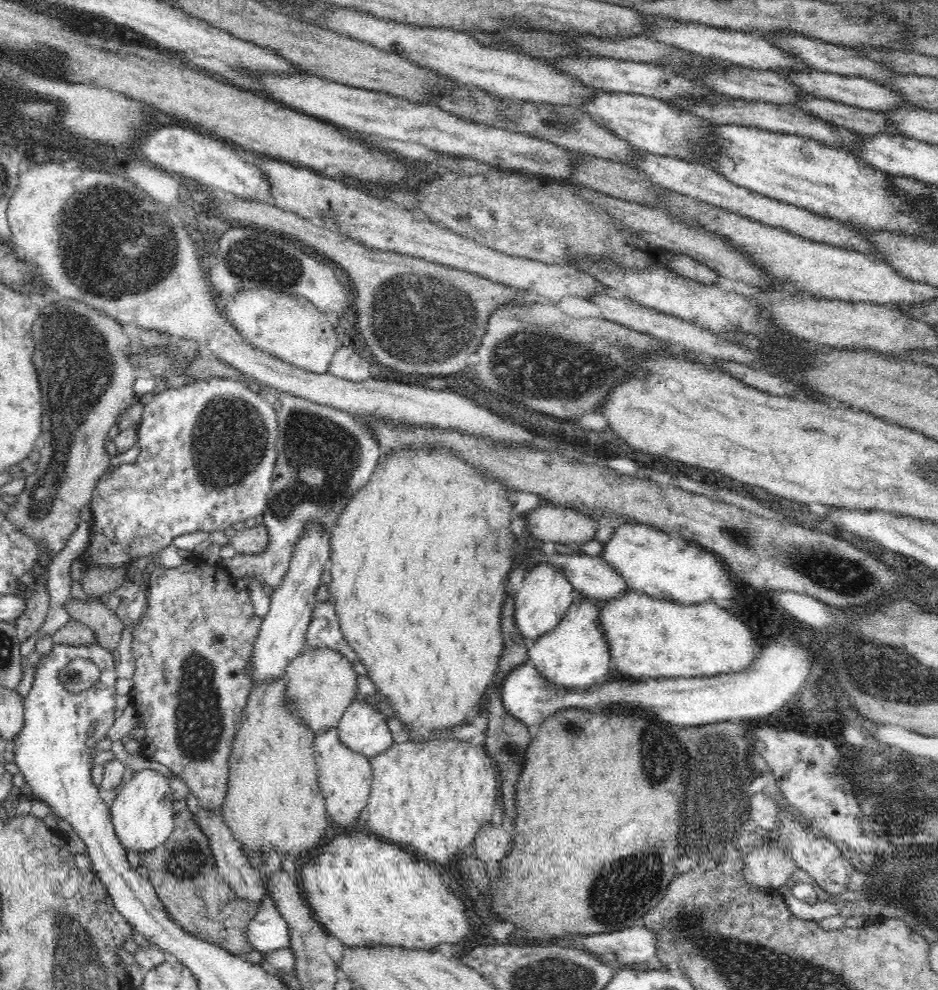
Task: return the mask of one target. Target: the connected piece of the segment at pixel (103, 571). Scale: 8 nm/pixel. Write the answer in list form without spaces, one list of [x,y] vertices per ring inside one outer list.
[[[90,566],[81,580],[82,590],[89,597],[100,597],[117,590],[130,575],[130,566],[107,568],[107,566]]]

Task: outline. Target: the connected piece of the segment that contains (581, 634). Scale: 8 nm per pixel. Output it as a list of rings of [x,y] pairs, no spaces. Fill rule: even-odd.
[[[592,601],[572,603],[552,632],[528,645],[528,662],[539,670],[549,684],[566,690],[582,690],[597,686],[606,674],[612,672],[612,657],[599,623],[599,608]]]

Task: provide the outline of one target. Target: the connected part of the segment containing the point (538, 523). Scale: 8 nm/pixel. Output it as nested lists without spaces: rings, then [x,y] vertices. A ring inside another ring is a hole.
[[[538,503],[526,516],[530,534],[543,543],[547,541],[570,545],[597,540],[596,532],[602,528],[599,521],[584,516],[574,509]]]

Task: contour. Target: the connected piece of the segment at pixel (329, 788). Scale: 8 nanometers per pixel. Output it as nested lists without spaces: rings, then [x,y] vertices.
[[[334,726],[315,736],[315,761],[318,767],[318,782],[330,821],[335,822],[338,828],[353,829],[360,812],[365,810],[372,788],[373,770],[369,758],[346,748],[340,742],[338,729]]]

